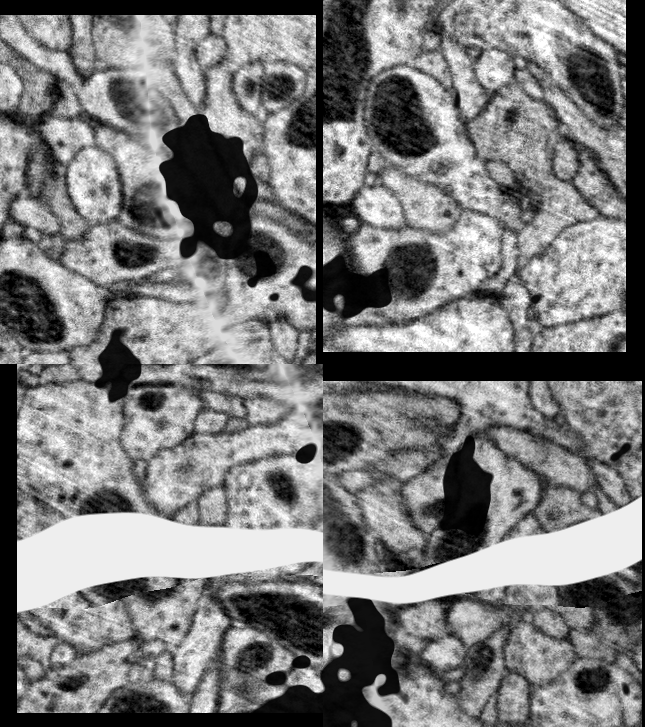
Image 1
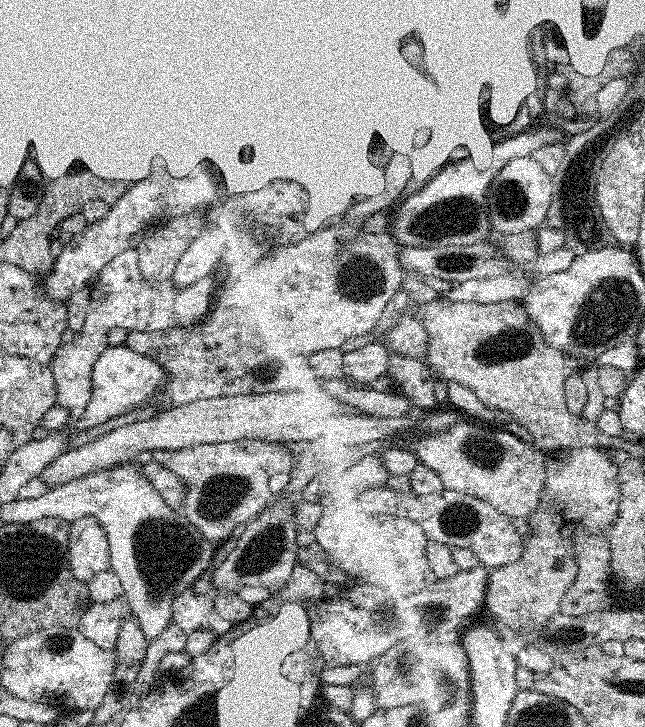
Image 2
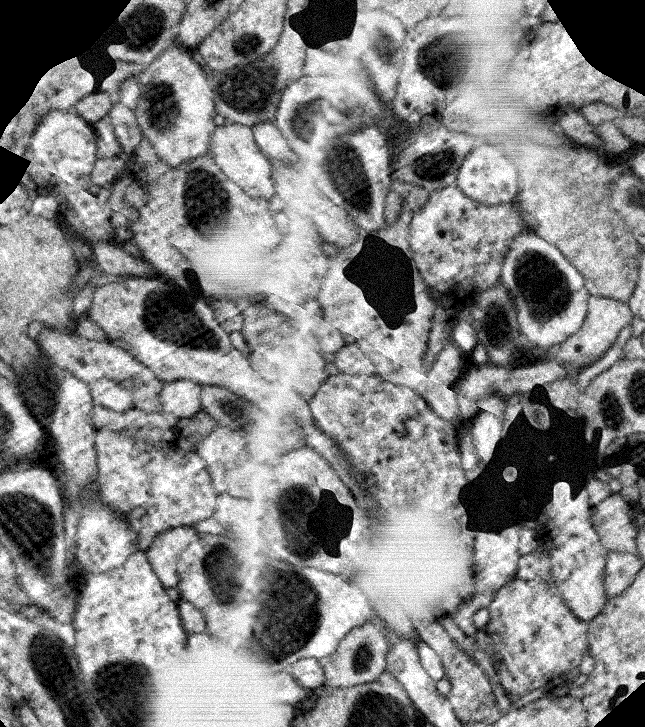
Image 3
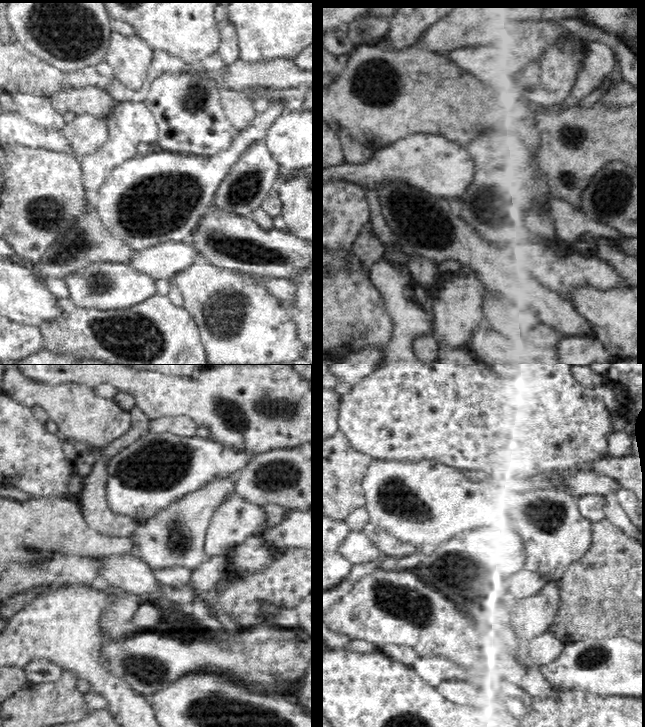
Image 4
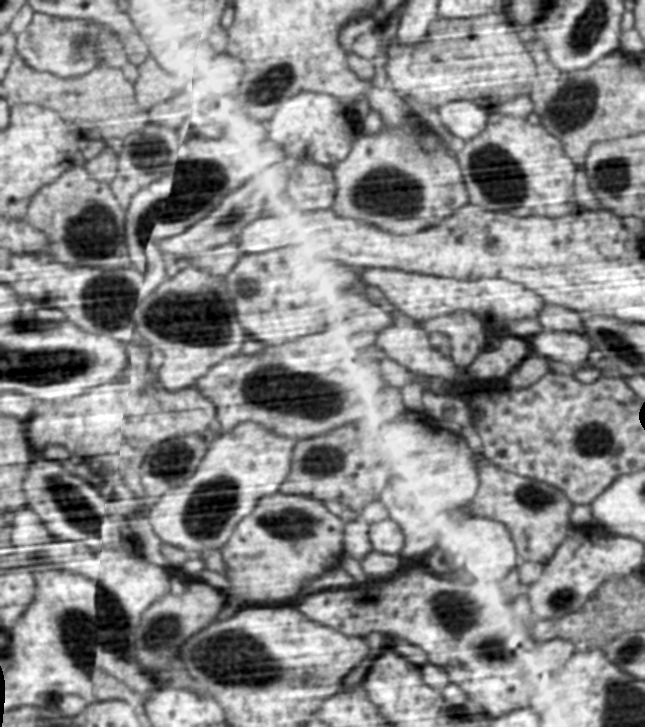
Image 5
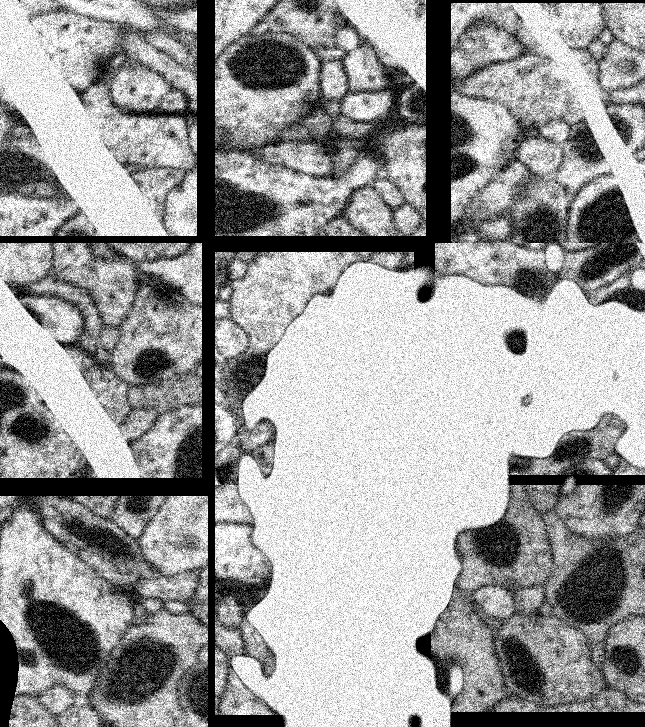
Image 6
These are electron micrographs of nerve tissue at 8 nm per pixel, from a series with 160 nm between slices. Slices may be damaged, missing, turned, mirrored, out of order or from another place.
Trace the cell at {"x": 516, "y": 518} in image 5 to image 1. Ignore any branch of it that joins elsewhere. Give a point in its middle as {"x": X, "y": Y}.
{"x": 534, "y": 593}

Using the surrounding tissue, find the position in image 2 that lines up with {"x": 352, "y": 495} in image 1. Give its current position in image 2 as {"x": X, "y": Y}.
{"x": 264, "y": 491}

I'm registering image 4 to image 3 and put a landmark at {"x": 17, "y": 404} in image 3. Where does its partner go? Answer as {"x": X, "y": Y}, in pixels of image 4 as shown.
{"x": 117, "y": 630}

